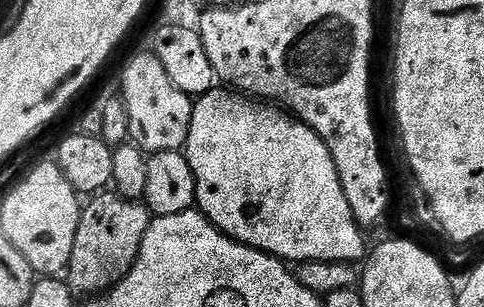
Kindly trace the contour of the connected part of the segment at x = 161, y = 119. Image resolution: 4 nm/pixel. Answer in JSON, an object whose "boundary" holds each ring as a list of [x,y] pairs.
{"boundary":[[[145,53],[134,56],[124,67],[120,91],[128,114],[128,134],[131,142],[142,152],[180,151],[187,144],[193,96],[182,93],[182,89],[178,89],[174,81],[166,77],[166,69],[162,69],[162,61],[158,61],[156,55]]]}

